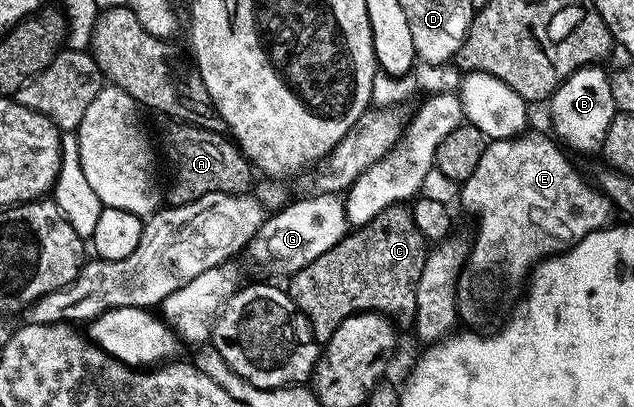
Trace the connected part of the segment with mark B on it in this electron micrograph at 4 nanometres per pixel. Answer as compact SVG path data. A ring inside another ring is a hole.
M593 65L583 67L581 71L575 71L550 97L550 104L552 103L552 127L557 131L555 134L559 136L561 140L564 138L576 151L599 152L606 141L606 133L610 129L610 121L618 113L616 102L610 93L609 72L607 70L604 72L602 68L603 66Z

